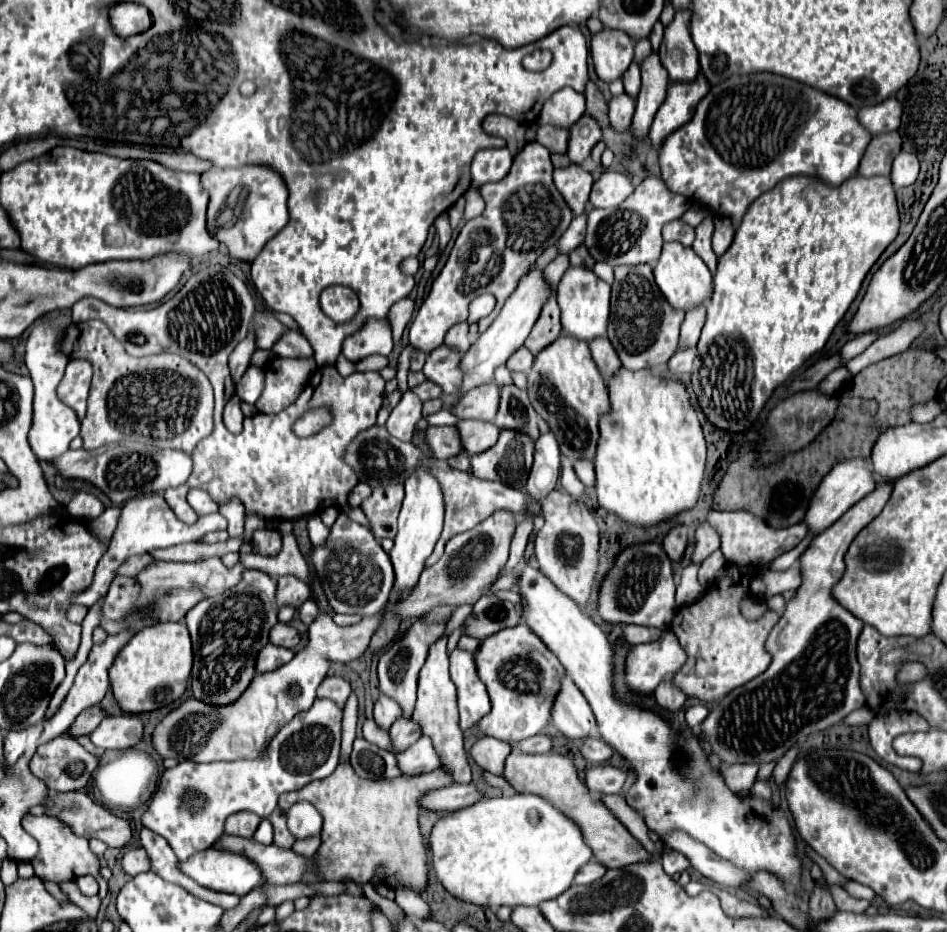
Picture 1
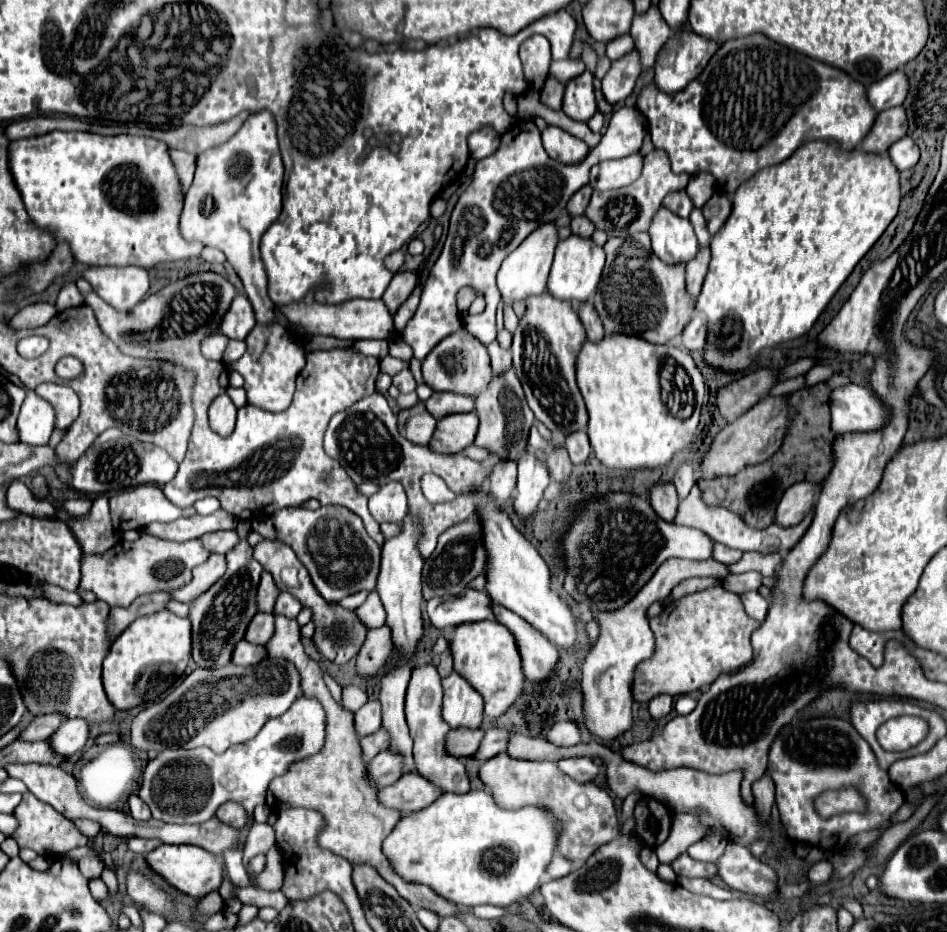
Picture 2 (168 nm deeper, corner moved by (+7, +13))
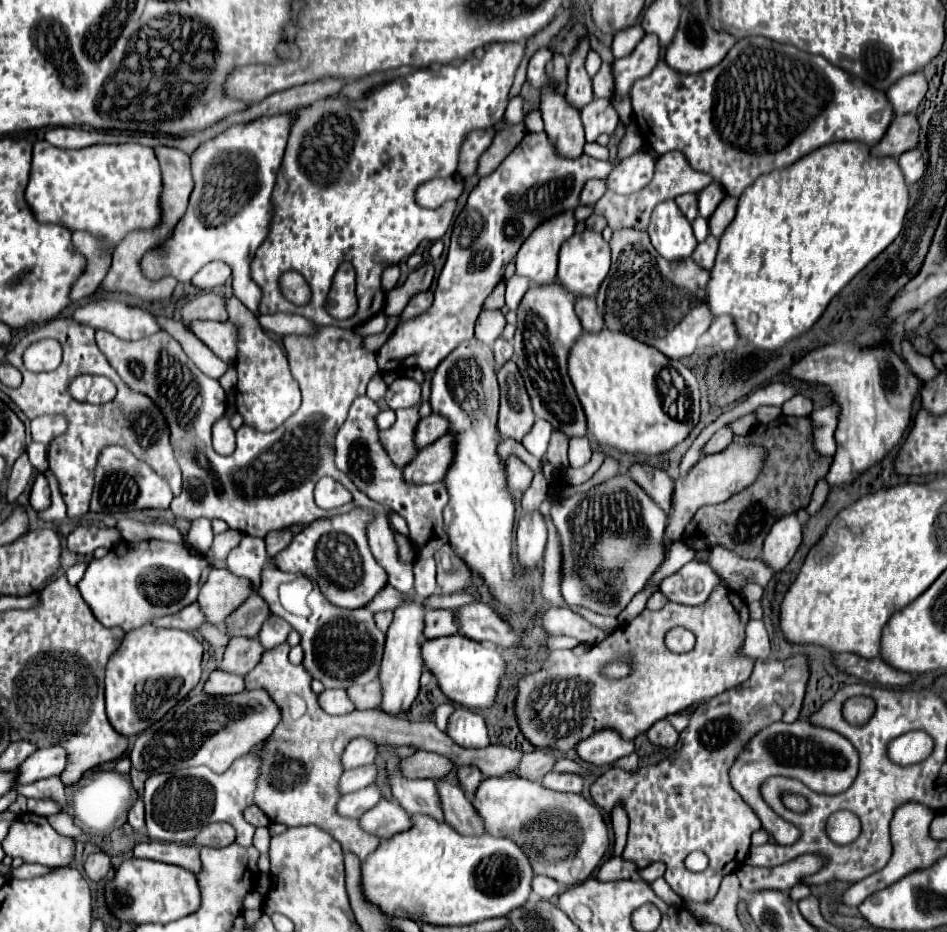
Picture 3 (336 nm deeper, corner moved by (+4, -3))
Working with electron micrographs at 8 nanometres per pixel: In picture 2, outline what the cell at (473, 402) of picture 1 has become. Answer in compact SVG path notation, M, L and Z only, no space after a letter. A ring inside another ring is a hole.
M434 392L426 402L426 410L436 418L444 418L448 414L458 414L458 412L472 412L474 410L474 400L468 396L456 396L452 392Z

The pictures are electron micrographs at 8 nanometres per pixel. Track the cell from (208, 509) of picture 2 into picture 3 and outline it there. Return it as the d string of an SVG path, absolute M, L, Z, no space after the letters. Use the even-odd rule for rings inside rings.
M199 518L191 524L189 530L189 544L205 554L213 542L213 530L211 530L211 520L209 518Z

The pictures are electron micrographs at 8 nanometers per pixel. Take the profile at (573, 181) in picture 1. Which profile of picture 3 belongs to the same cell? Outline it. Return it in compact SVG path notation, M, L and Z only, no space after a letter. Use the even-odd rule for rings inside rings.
M545 84L541 92L541 116L545 122L545 132L559 156L569 160L583 156L585 132L579 112L571 108L563 92L551 88L551 84Z

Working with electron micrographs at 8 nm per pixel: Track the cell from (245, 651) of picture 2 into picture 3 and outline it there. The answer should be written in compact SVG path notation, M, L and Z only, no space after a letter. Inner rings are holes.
M213 670L209 680L203 686L203 690L211 696L237 694L237 692L243 692L243 688L245 688L243 676L235 676L233 672L223 672L223 670Z

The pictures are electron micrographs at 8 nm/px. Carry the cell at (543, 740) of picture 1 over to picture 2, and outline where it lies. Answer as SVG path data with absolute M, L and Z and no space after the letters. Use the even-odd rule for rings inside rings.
M488 728L482 744L480 744L480 752L476 752L472 758L476 760L488 760L492 756L496 756L498 752L504 752L504 748L508 746L508 730L504 728Z

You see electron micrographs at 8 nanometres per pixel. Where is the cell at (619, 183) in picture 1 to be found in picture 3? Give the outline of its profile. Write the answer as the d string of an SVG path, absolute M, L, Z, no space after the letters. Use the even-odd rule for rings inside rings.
M637 152L623 160L613 172L605 178L607 190L615 194L631 194L645 188L653 178L655 160L647 152Z

